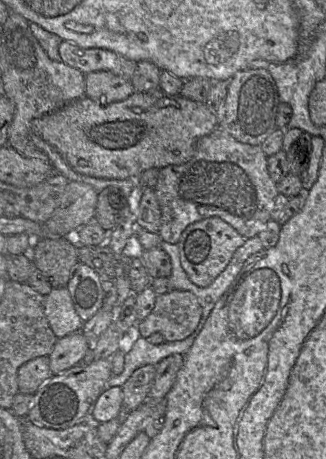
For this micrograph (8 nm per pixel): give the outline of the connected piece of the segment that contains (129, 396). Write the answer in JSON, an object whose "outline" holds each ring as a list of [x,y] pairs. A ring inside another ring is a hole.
{"outline":[[[155,365],[136,369],[122,386],[123,407],[133,411],[148,400],[148,393],[156,375]]]}

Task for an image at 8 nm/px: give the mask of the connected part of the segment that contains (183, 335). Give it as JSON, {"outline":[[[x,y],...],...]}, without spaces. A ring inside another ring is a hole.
{"outline":[[[173,289],[156,296],[152,312],[137,322],[142,338],[160,333],[166,342],[182,341],[190,336],[200,322],[202,306],[190,291]]]}

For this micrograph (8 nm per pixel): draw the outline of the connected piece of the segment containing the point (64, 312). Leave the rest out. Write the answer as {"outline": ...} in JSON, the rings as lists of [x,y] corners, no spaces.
{"outline":[[[66,287],[53,288],[45,296],[44,314],[58,339],[81,331],[84,323],[77,314],[70,293]]]}

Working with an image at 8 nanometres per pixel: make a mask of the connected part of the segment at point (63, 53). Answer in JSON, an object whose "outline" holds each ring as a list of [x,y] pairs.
{"outline":[[[62,41],[59,54],[63,63],[78,69],[84,75],[95,71],[108,71],[131,81],[137,67],[137,62],[111,50],[82,48],[71,42]]]}

